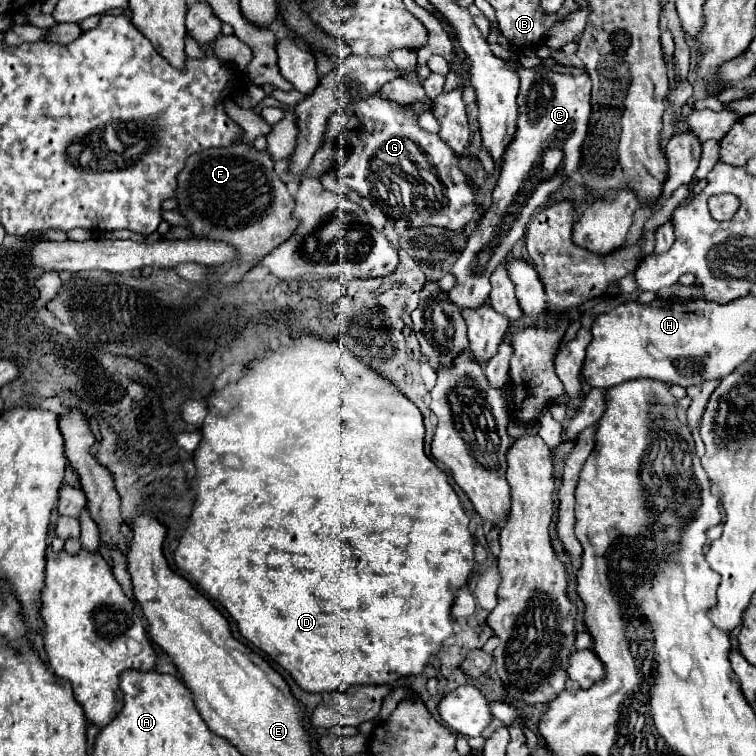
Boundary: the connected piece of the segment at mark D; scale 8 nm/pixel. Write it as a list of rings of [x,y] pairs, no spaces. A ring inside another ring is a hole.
[[[301,336],[293,342],[291,348],[283,346],[281,350],[255,360],[253,364],[249,364],[249,372],[235,384],[225,386],[221,392],[209,396],[209,410],[211,414],[205,418],[203,426],[201,426],[201,434],[203,440],[199,444],[199,448],[195,450],[195,466],[197,466],[197,478],[195,478],[195,490],[197,490],[197,500],[195,500],[195,508],[191,514],[193,524],[185,530],[185,534],[179,540],[179,546],[173,554],[175,558],[175,566],[181,570],[185,570],[189,576],[193,576],[193,580],[211,596],[215,598],[219,604],[223,604],[223,608],[231,614],[231,618],[239,624],[239,632],[245,640],[249,640],[255,648],[263,650],[267,656],[271,656],[281,668],[285,668],[291,678],[297,682],[299,688],[307,690],[307,692],[341,692],[341,690],[349,690],[353,686],[361,686],[361,684],[389,684],[389,682],[397,682],[399,678],[407,678],[407,676],[417,676],[421,674],[427,666],[429,660],[437,656],[437,652],[443,646],[443,640],[453,636],[453,626],[455,626],[455,618],[451,616],[451,608],[453,608],[453,600],[455,600],[455,592],[461,590],[475,566],[473,560],[473,534],[469,530],[469,516],[465,514],[457,494],[453,492],[453,488],[449,486],[449,482],[445,480],[447,474],[437,468],[429,456],[423,450],[423,438],[425,438],[425,430],[423,430],[423,416],[419,412],[419,408],[415,404],[411,404],[397,388],[393,388],[393,384],[385,378],[381,378],[377,372],[373,372],[369,366],[365,366],[363,362],[359,362],[343,344],[337,344],[333,340],[321,340],[321,338],[311,338],[311,336]]]

